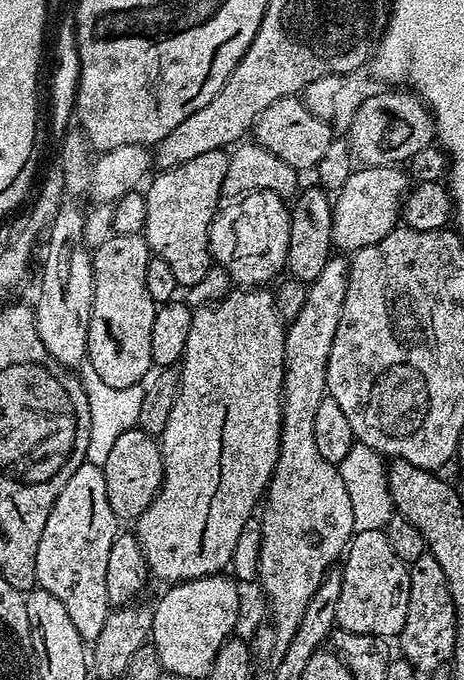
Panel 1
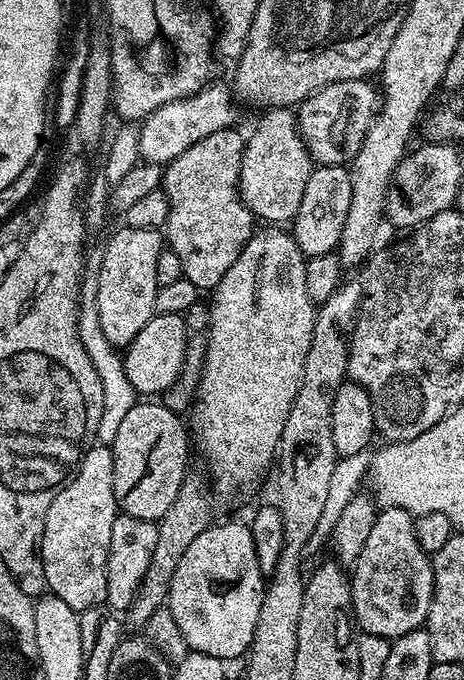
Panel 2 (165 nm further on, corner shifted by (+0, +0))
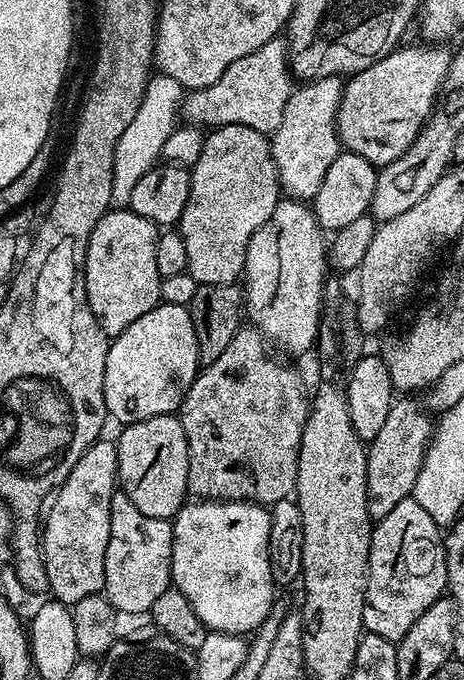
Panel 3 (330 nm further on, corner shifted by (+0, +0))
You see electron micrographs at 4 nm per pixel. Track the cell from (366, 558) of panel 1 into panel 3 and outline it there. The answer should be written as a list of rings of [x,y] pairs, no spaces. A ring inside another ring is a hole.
[[[409,498],[398,503],[390,514],[386,514],[381,520],[375,521],[372,530],[372,541],[370,542],[370,554],[368,555],[368,589],[364,595],[364,628],[367,631],[378,634],[382,638],[398,642],[406,634],[406,630],[410,630],[410,626],[414,626],[414,622],[418,622],[418,618],[422,618],[422,614],[426,614],[426,610],[430,610],[430,606],[435,600],[441,599],[445,595],[448,586],[448,569],[446,568],[446,554],[444,553],[444,536],[442,535],[441,525],[434,522],[434,518],[430,518],[430,514],[426,514],[426,510],[422,510],[422,506],[418,506],[415,498]]]

